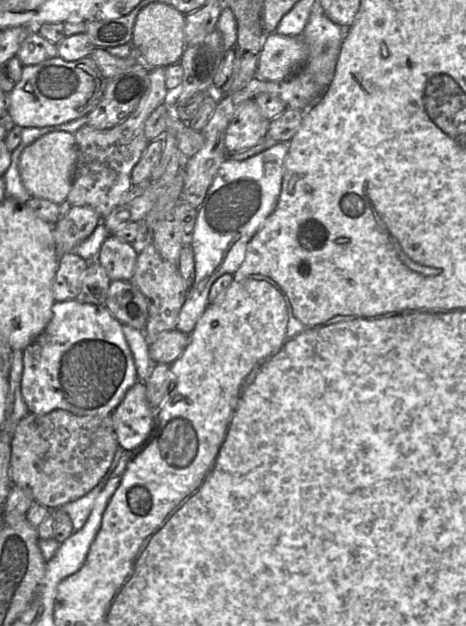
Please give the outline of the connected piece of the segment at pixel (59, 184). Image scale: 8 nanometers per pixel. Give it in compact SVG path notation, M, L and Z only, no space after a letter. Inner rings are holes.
M56 131L43 135L28 145L19 158L19 173L25 189L34 198L47 199L60 205L71 190L77 162L74 135Z

